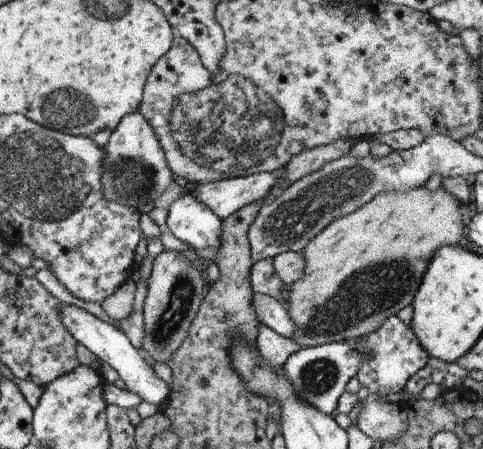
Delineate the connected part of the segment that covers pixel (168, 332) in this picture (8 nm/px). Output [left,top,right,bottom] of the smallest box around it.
[140,249,206,364]

